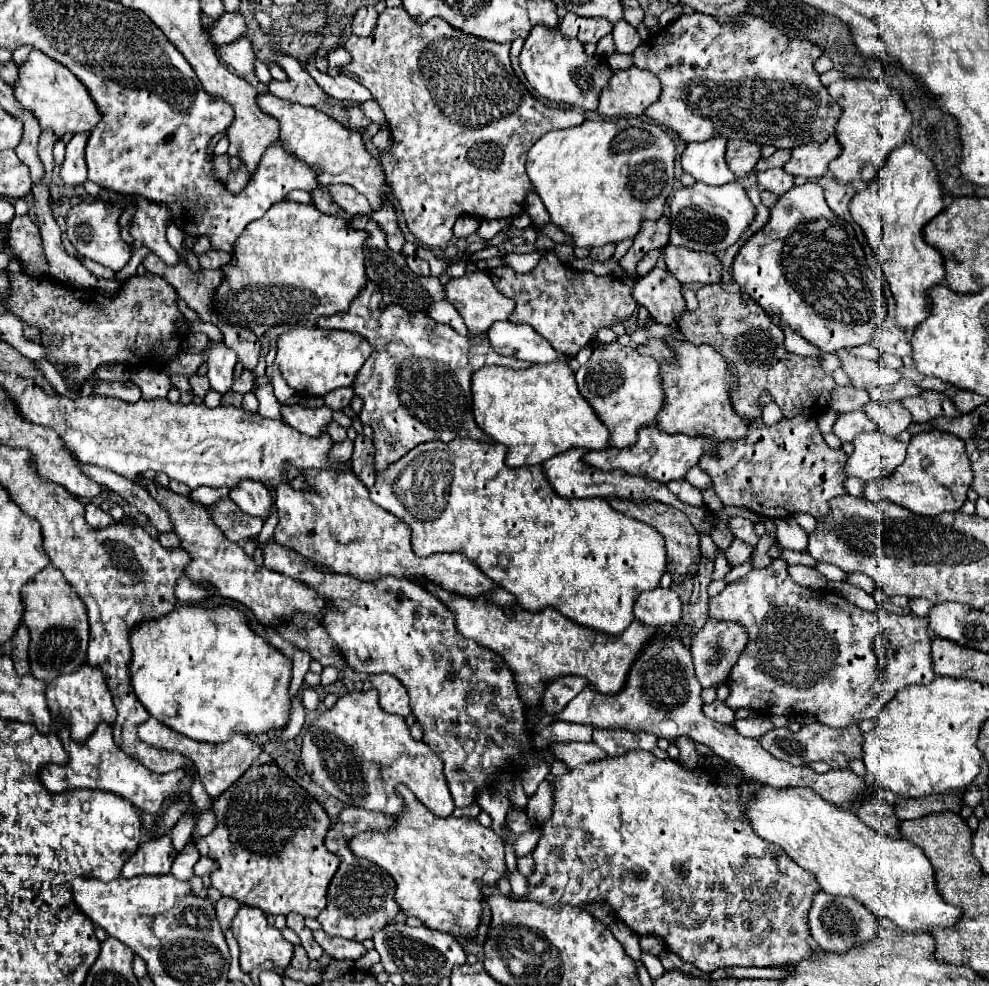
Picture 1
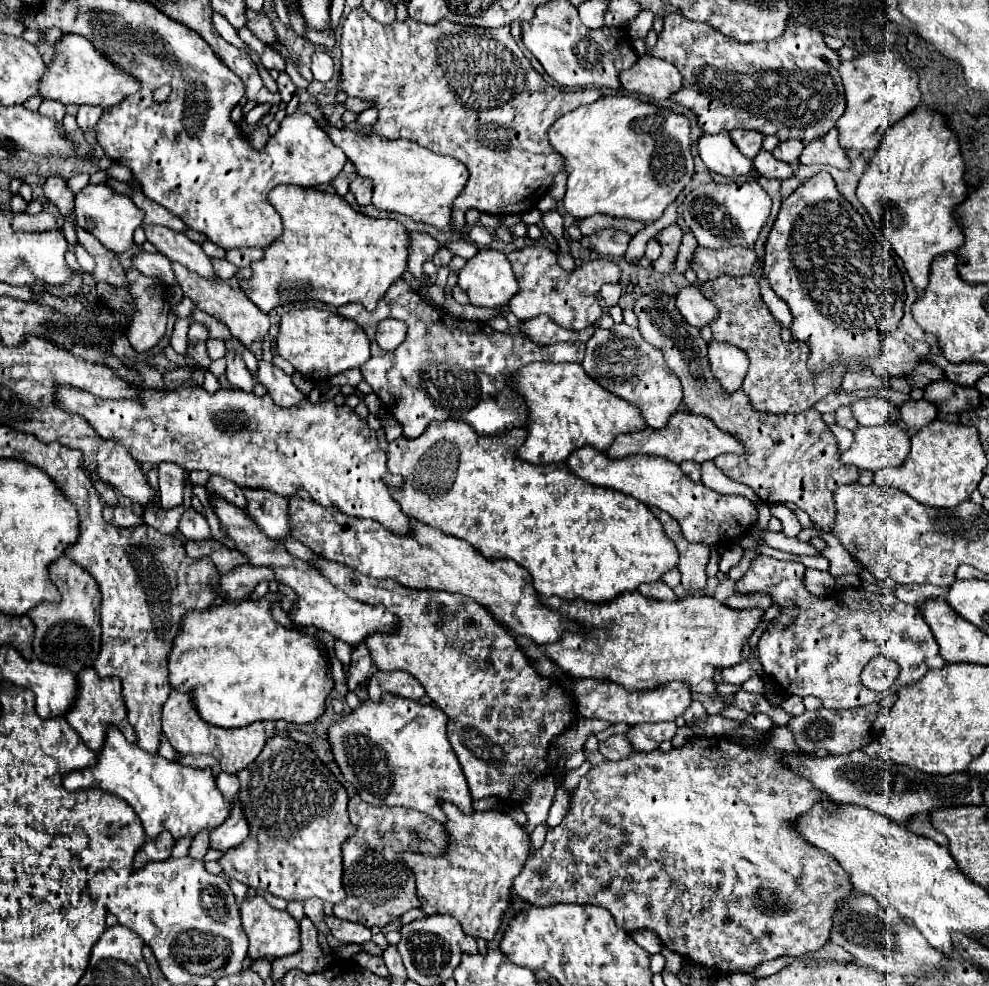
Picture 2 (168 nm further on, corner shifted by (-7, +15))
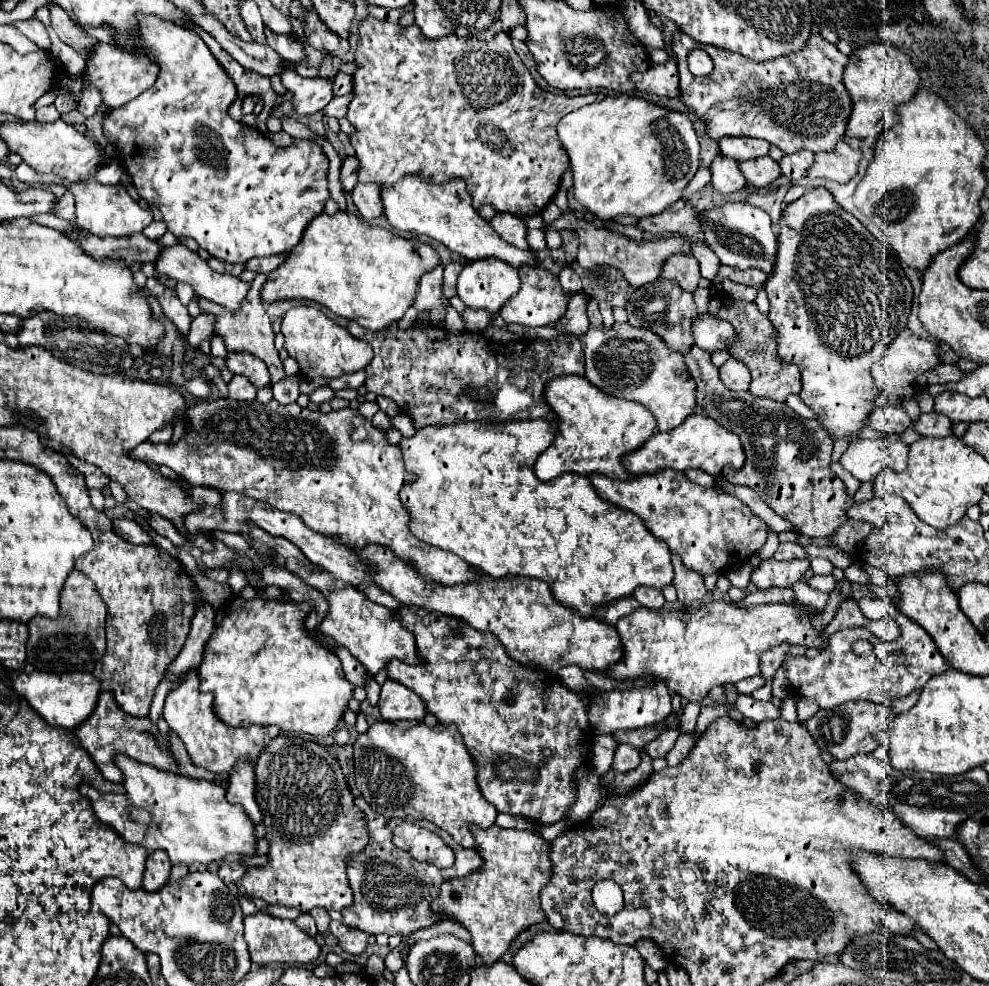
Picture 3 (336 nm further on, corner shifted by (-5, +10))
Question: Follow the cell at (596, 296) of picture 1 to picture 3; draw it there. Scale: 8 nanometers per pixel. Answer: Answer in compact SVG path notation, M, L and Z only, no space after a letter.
M522 265L518 271L520 271L522 287L510 301L504 303L504 307L500 309L500 317L506 323L516 323L516 325L526 325L526 327L542 327L542 325L556 323L566 313L566 305L572 293L564 293L558 277L554 277L544 267Z

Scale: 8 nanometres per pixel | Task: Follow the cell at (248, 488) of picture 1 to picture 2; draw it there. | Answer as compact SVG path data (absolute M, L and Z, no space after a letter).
M244 490L244 496L250 518L254 518L268 538L290 538L288 500L266 490Z

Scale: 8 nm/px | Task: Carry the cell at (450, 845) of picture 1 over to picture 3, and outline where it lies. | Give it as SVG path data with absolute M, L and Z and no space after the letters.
M492 825L490 829L470 827L470 831L474 835L482 867L466 877L444 881L440 885L438 899L430 903L430 909L440 917L438 923L442 919L452 919L464 925L472 935L474 951L486 965L492 965L506 953L522 929L544 921L538 893L550 877L550 843L534 831L524 829L502 829Z

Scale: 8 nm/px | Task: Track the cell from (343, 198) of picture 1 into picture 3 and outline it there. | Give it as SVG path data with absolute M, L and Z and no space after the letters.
M358 183L352 191L352 201L358 207L360 215L370 221L382 215L382 201L380 201L380 187L376 183Z

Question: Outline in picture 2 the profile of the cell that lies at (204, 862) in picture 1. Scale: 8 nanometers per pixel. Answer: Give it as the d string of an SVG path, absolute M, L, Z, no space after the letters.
M234 796L232 814L230 814L230 818L222 826L212 830L210 846L216 848L216 850L226 852L226 848L234 848L242 840L246 840L248 834L250 834L250 826L246 824L246 818L242 816L242 808L238 808L238 796Z

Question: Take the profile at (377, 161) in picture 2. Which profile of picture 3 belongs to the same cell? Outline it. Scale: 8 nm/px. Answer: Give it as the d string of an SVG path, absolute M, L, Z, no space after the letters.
M412 173L396 181L394 185L382 187L382 203L384 215L392 227L398 231L410 231L416 235L428 235L440 243L444 243L450 251L466 257L466 259L482 259L482 257L502 257L502 261L512 267L520 265L536 265L532 251L520 251L506 241L502 241L484 221L476 209L472 207L472 197L466 191L466 181L454 177L446 183L430 183L420 173Z

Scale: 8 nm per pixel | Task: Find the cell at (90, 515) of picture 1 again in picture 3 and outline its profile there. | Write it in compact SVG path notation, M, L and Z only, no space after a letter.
M114 519L114 533L120 535L124 541L134 543L134 545L152 543L146 529L140 523L132 521L132 519Z

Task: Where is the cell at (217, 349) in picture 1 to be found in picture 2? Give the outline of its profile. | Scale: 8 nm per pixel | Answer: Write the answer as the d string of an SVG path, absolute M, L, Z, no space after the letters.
M228 352L226 354L226 360L228 360L228 368L226 368L228 382L234 388L240 388L244 392L250 392L254 388L254 378L252 378L250 370L246 368L244 360L238 358L238 354L234 354L234 352Z

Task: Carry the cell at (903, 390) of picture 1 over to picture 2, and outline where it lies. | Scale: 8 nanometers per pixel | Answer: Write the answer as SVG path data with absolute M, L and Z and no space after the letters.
M928 360L920 362L914 368L914 372L910 376L906 376L906 380L912 382L912 386L926 386L926 384L930 384L934 380L942 380L942 378L944 378L944 370Z

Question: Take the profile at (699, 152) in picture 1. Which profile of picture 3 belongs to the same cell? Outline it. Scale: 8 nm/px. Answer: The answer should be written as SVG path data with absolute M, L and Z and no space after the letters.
M718 153L710 163L710 173L712 173L712 187L722 195L746 187L746 177L738 169L738 163L722 153Z

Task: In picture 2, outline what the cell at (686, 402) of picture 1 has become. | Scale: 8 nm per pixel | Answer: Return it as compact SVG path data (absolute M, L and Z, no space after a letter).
M712 342L708 344L708 358L714 376L728 392L736 392L748 372L748 356L732 344Z

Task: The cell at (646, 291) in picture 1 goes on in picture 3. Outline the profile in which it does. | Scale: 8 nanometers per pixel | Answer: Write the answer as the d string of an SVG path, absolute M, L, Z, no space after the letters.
M698 313L692 319L692 335L696 345L710 353L716 349L726 349L726 343L734 337L732 325L712 313Z

